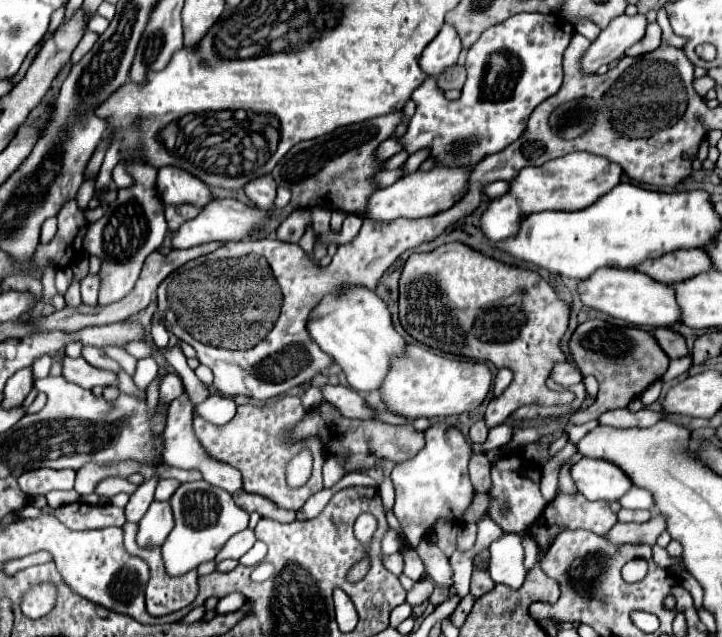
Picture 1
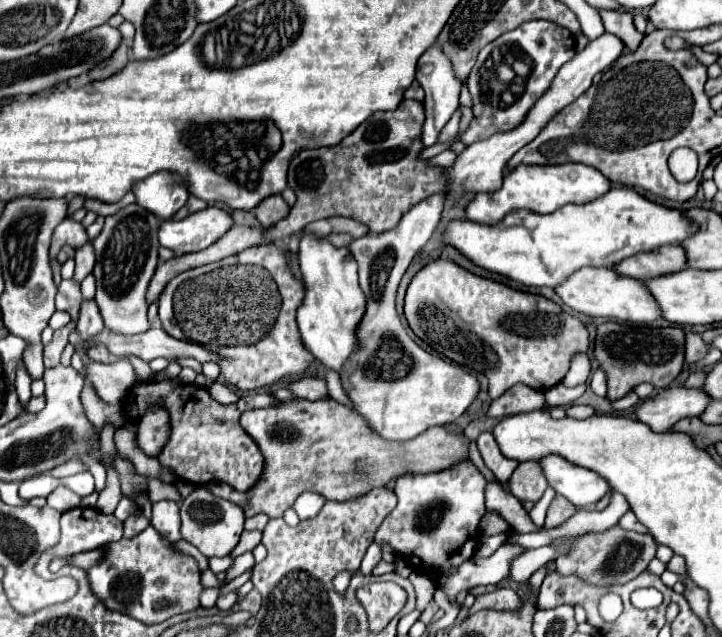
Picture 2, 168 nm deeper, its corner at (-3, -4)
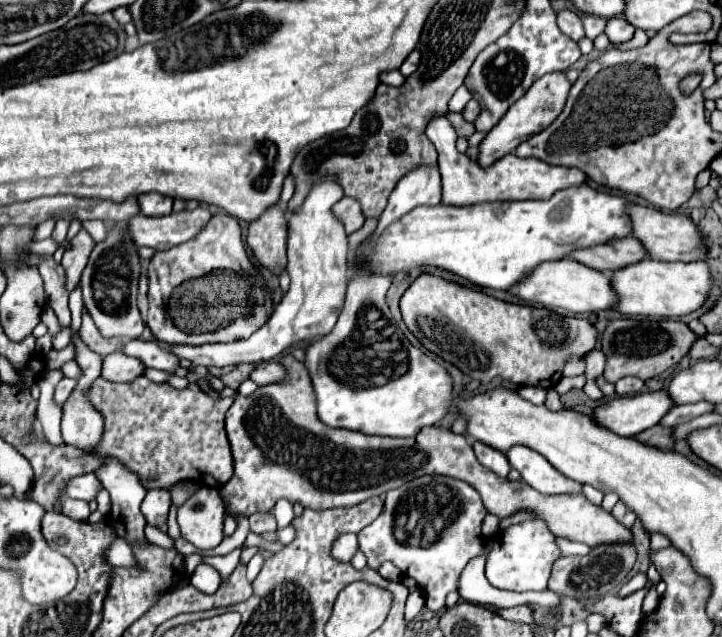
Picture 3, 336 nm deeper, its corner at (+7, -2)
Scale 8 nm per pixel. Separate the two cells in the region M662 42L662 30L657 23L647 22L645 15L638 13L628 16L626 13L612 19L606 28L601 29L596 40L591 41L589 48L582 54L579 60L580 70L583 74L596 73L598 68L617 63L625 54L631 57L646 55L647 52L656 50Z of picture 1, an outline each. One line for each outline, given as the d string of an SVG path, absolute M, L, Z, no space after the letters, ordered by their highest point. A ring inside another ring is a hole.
M624 13L612 19L582 54L579 60L581 72L596 73L605 64L611 66L617 63L624 57L628 47L643 38L648 24L646 16L640 13L634 16Z
M649 23L646 26L646 32L644 33L643 38L641 38L636 44L633 44L632 47L628 47L626 54L631 57L636 57L638 55L646 55L647 52L652 52L656 50L660 43L662 42L662 30L657 23Z

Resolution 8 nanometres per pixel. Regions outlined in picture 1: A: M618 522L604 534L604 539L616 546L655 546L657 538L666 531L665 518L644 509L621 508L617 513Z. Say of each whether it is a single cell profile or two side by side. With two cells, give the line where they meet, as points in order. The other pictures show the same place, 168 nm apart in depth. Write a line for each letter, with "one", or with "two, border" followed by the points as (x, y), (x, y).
A: two, border (654, 514), (649, 520), (642, 523), (618, 521)

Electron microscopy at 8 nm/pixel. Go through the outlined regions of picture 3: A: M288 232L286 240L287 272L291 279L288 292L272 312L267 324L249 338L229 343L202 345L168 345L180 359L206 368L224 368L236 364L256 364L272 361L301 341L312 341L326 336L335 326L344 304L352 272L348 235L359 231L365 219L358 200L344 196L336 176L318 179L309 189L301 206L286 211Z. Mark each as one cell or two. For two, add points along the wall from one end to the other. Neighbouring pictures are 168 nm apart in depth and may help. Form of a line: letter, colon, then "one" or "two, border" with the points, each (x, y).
A: two, border (344, 197), (333, 206), (333, 213), (343, 225), (347, 235)

